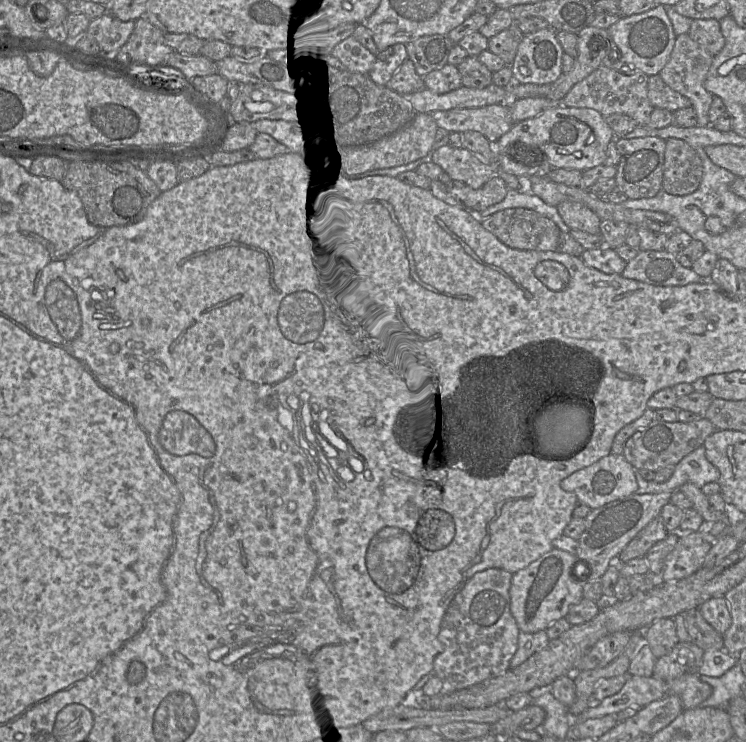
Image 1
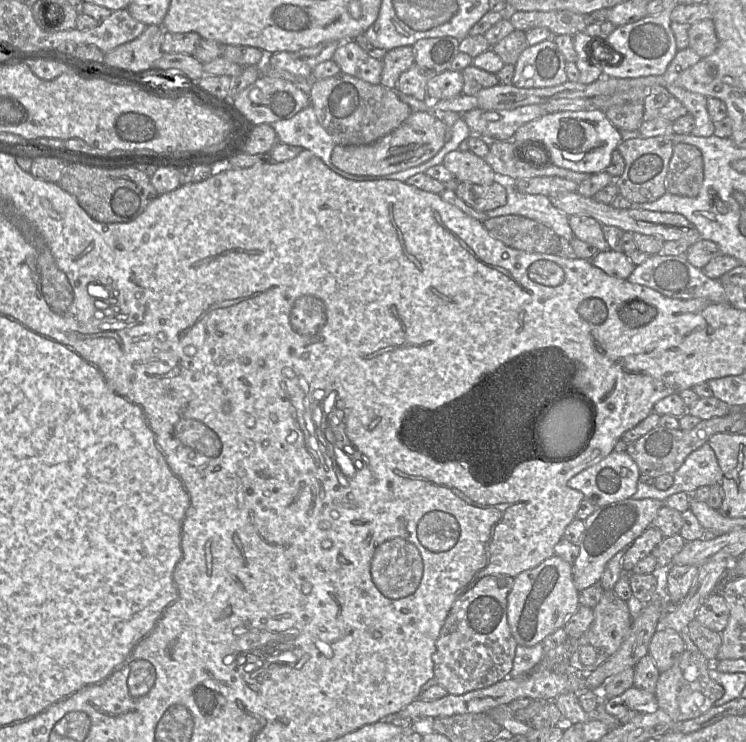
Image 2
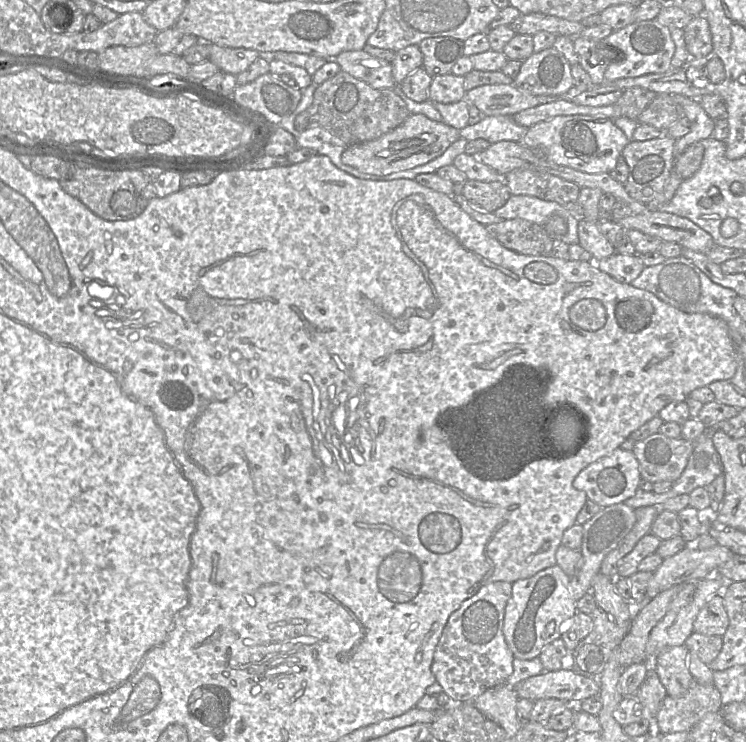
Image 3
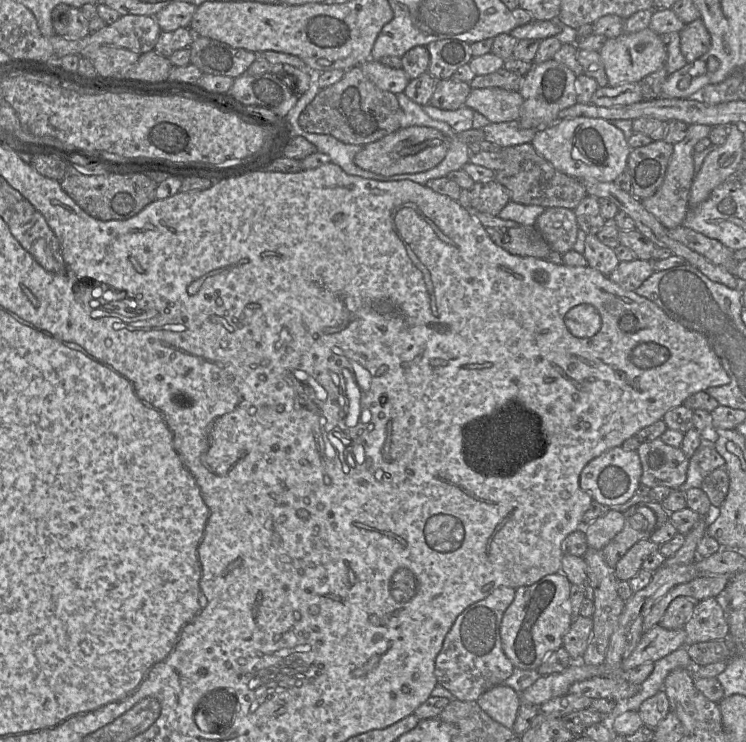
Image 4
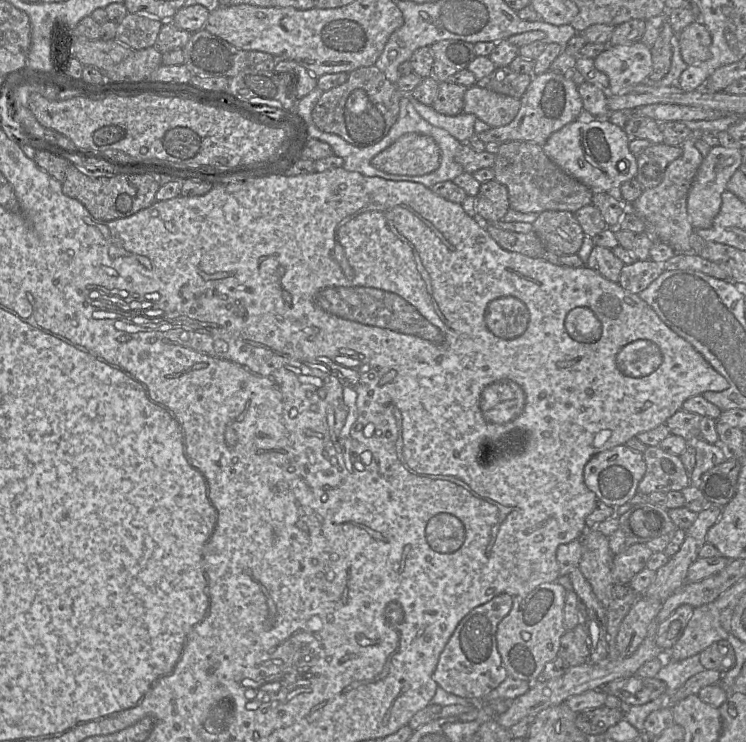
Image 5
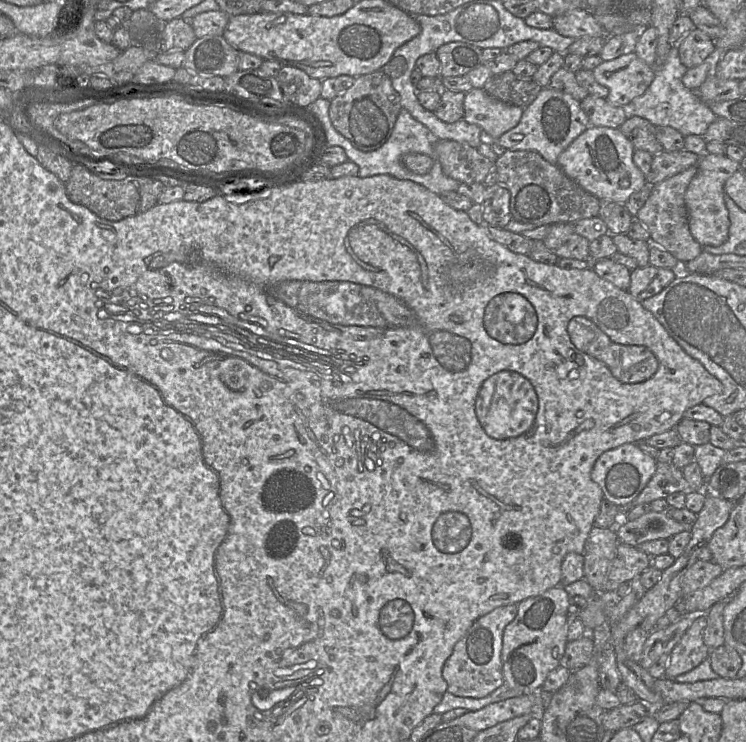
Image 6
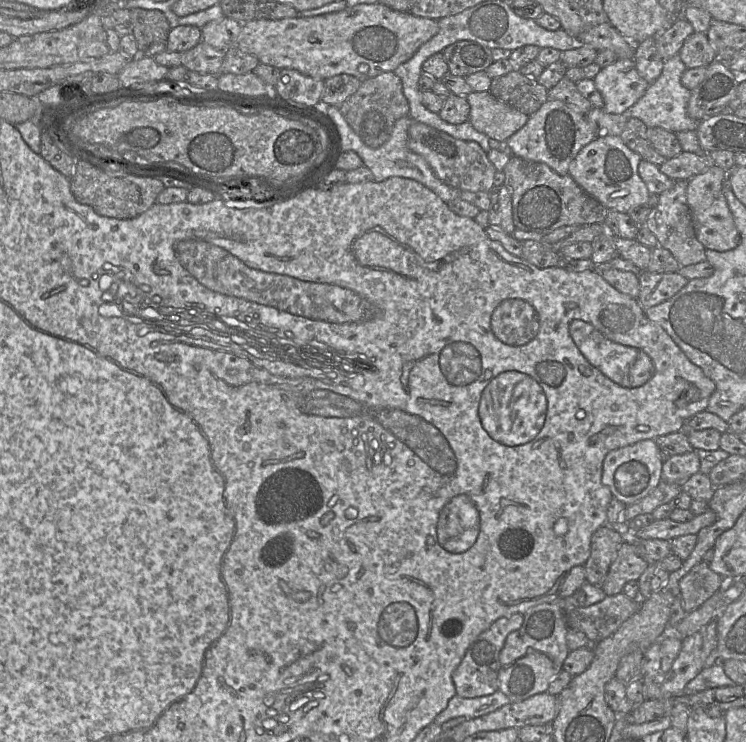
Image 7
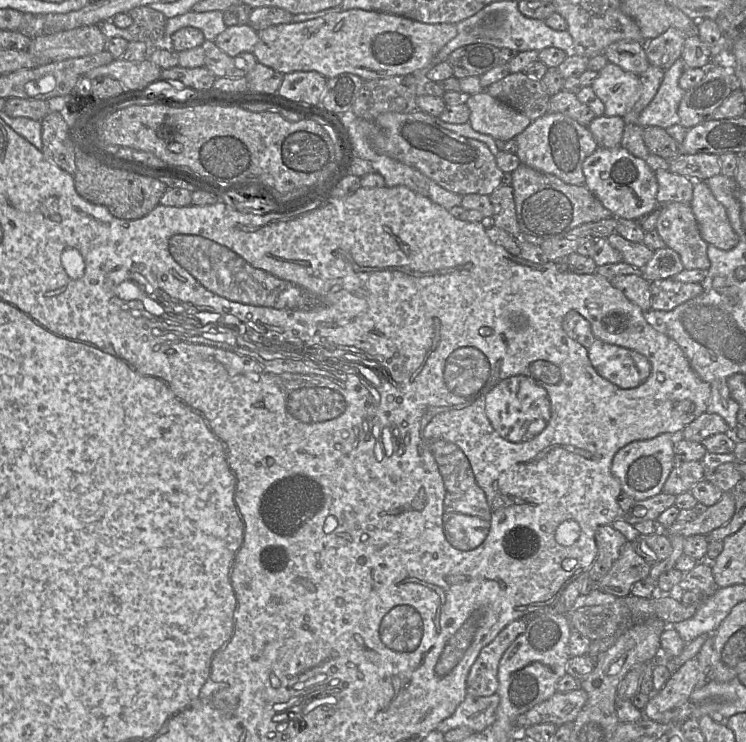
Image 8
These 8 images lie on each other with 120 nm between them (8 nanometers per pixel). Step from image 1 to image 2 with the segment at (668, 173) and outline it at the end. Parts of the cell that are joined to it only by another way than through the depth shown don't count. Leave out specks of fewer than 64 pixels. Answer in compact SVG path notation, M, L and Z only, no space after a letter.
M675 143L666 175L666 192L695 197L703 184L704 166L700 150L687 143Z

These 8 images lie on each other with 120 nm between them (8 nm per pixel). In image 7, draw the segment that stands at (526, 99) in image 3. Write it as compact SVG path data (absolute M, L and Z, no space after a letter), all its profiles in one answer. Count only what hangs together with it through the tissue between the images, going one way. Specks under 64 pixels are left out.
M472 91L466 96L466 100L470 106L470 124L475 130L486 135L489 139L494 139L499 142L507 141L511 135L516 133L527 123L529 118L529 116L521 113L520 111L498 101L488 91Z

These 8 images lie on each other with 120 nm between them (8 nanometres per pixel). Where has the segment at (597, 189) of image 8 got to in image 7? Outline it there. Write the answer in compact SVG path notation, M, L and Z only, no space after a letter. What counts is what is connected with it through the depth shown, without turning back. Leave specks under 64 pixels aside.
M620 136L596 137L571 161L568 175L606 209L628 213L631 209L645 204L650 196L638 172L641 160L637 153L624 144Z

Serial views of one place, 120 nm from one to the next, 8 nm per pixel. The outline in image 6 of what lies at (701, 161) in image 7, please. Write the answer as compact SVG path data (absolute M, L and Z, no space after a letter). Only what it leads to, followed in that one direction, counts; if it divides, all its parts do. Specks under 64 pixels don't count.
M686 150L674 152L662 151L653 156L651 170L645 177L646 183L655 185L691 166L698 166L700 160L701 158L698 155Z

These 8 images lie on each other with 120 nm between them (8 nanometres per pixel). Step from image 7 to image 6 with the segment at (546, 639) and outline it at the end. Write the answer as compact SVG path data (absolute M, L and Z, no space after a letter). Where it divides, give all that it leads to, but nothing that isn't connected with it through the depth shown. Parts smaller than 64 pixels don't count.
M557 586L545 592L527 598L517 604L515 618L505 627L502 637L502 672L504 684L519 691L519 695L531 694L542 689L543 683L553 669L560 665L567 644L567 620L570 596L563 586Z

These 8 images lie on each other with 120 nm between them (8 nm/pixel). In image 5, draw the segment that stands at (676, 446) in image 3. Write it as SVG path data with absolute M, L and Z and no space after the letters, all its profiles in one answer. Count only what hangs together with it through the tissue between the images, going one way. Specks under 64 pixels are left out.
M648 446L643 453L646 473L638 485L638 492L682 491L690 485L690 474L680 456L665 452L660 446Z

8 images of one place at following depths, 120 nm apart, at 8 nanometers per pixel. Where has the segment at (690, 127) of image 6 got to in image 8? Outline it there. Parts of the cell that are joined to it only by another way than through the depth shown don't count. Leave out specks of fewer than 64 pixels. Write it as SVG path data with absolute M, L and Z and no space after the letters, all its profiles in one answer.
M679 58L664 71L663 80L656 95L637 118L637 123L642 128L659 126L666 129L679 124L678 107L686 92L679 86L679 79L686 68L684 61Z

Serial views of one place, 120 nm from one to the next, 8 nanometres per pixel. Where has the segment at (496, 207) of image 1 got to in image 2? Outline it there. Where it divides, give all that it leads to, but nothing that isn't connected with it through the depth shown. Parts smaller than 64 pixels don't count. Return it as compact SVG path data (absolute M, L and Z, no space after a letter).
M506 181L506 203L486 212L488 218L504 215L519 215L551 228L558 237L569 242L574 235L568 223L568 216L555 208L544 195L523 194Z

